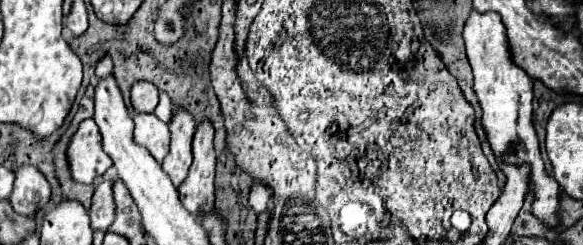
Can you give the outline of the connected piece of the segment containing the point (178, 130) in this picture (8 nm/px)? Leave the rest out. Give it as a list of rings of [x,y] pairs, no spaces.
[[[180,107],[178,111],[174,111],[168,125],[170,125],[172,141],[170,141],[170,153],[166,155],[162,169],[172,179],[174,187],[178,187],[186,179],[188,167],[192,163],[192,137],[194,137],[196,121],[184,107]]]

